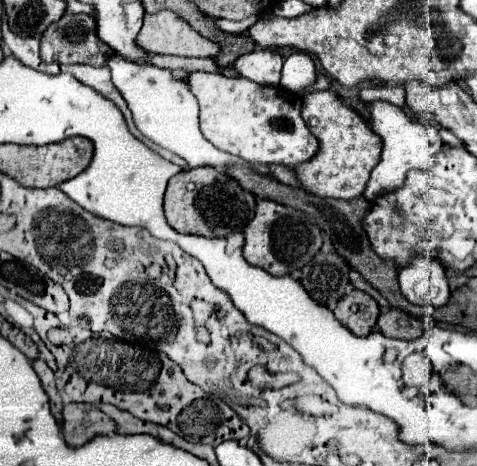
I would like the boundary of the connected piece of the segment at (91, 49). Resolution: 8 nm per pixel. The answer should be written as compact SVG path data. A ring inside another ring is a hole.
M64 14L56 24L48 26L40 42L40 56L44 62L58 62L58 64L90 64L102 66L112 56L112 48L98 38L96 20L90 14Z

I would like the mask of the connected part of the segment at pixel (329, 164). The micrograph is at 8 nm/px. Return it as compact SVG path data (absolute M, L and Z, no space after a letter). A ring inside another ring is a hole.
M320 90L304 96L302 118L308 120L310 116L318 118L318 124L310 126L310 132L320 140L320 156L316 156L316 160L310 160L310 164L304 164L304 168L296 168L304 190L320 198L352 200L362 196L370 172L380 160L382 140L356 110L352 110L330 90Z

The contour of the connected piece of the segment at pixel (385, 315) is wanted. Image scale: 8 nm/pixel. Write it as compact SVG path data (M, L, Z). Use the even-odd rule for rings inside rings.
M390 308L390 310L382 312L378 318L378 328L384 336L404 338L404 340L418 338L424 332L424 324L418 318L406 314L398 308Z

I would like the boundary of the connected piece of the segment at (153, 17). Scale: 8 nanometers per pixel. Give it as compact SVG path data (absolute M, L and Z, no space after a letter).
M174 12L146 14L136 42L150 54L174 54L194 58L216 58L220 44L200 36Z

